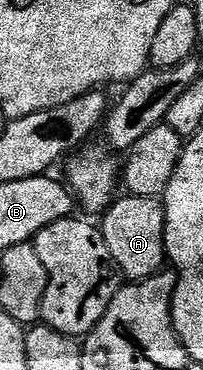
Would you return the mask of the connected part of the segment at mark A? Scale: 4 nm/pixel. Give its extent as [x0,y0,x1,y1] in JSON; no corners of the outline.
[100,193,166,281]

